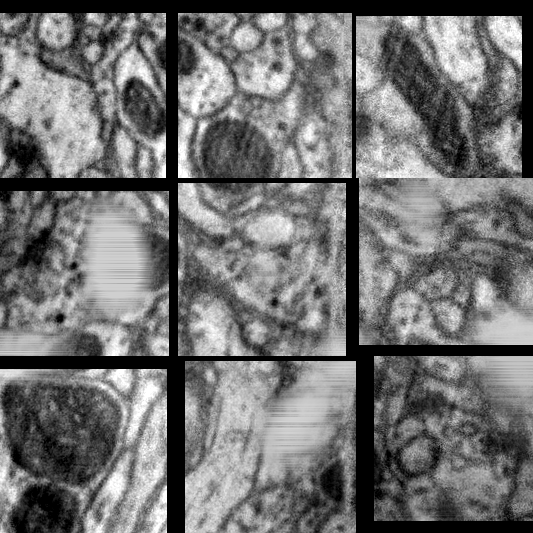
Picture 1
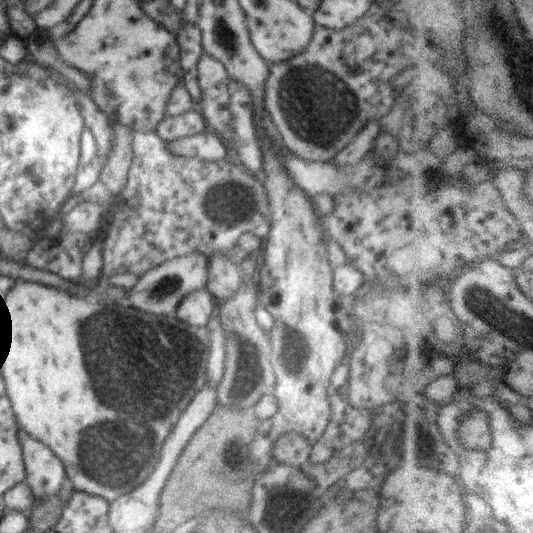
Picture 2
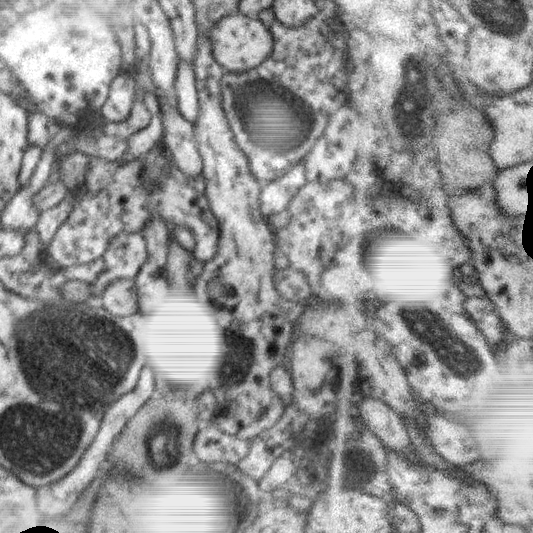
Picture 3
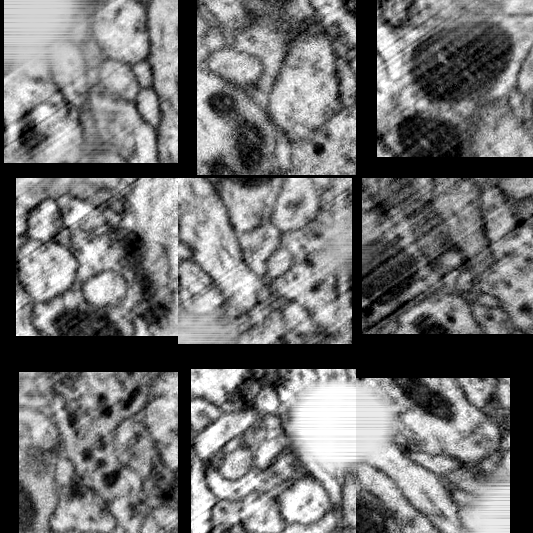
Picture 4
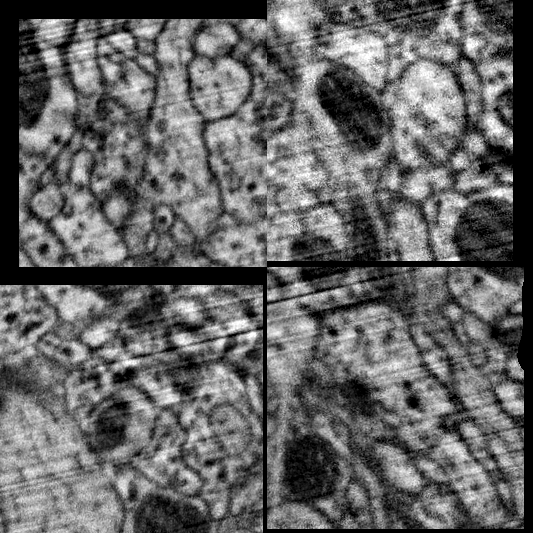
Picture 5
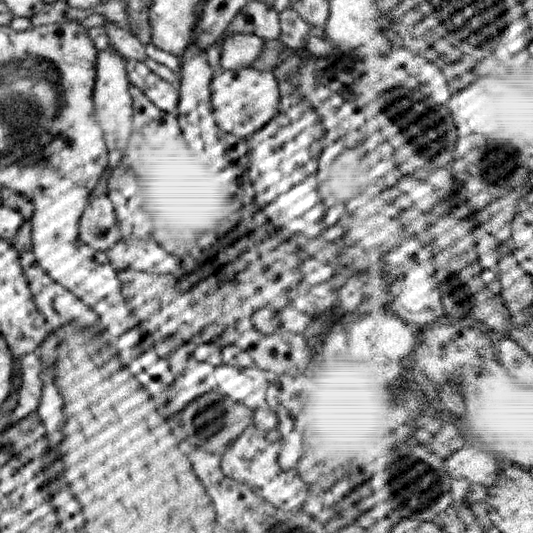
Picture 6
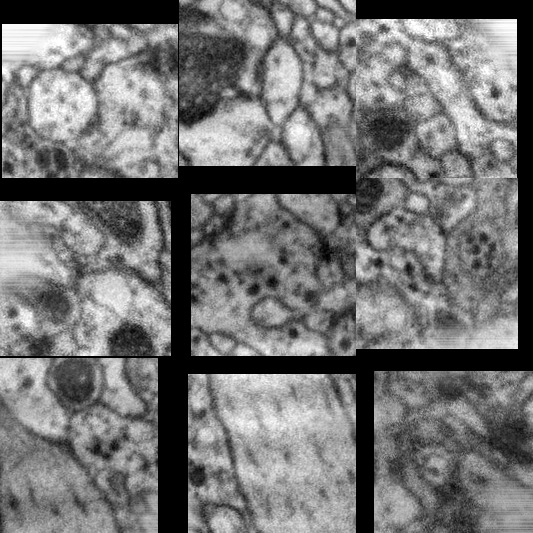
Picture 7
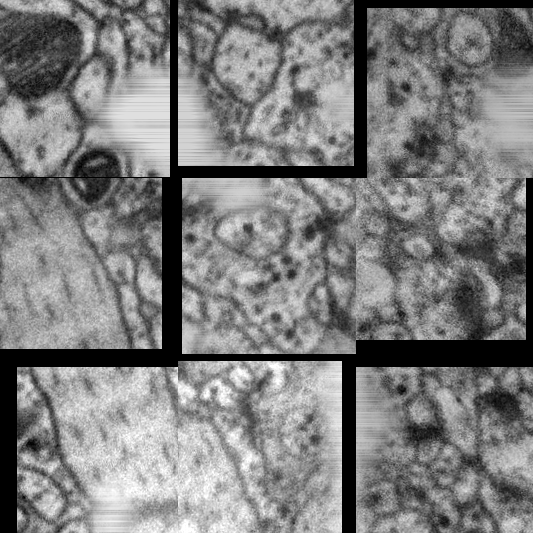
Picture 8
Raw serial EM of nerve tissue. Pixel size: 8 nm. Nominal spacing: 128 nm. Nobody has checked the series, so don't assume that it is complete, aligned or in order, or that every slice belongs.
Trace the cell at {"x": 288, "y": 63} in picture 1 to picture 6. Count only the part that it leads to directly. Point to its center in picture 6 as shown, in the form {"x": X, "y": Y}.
{"x": 258, "y": 18}

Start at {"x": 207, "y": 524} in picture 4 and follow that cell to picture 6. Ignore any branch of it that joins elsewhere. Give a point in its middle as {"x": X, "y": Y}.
{"x": 33, "y": 388}

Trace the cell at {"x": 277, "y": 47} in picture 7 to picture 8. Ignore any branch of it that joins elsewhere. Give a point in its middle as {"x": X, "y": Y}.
{"x": 90, "y": 90}

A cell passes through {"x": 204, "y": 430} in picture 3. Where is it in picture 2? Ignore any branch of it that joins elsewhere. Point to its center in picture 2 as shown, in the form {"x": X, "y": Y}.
{"x": 293, "y": 450}

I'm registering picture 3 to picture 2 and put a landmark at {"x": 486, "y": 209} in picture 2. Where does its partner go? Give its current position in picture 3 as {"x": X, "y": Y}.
{"x": 428, "y": 228}

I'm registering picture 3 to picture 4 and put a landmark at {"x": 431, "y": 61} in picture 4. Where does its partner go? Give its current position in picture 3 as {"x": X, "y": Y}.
{"x": 45, "y": 349}

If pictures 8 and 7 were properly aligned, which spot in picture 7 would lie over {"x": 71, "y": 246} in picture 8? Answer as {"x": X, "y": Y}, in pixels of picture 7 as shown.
{"x": 66, "y": 451}

